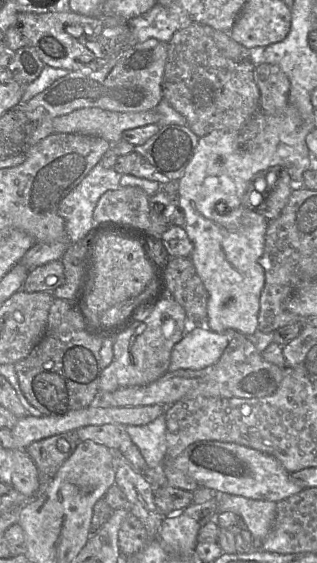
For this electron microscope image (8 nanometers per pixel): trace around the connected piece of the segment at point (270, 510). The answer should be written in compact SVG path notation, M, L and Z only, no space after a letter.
M218 493L216 497L217 515L233 512L242 518L255 541L263 541L267 537L276 516L276 502L226 493Z

